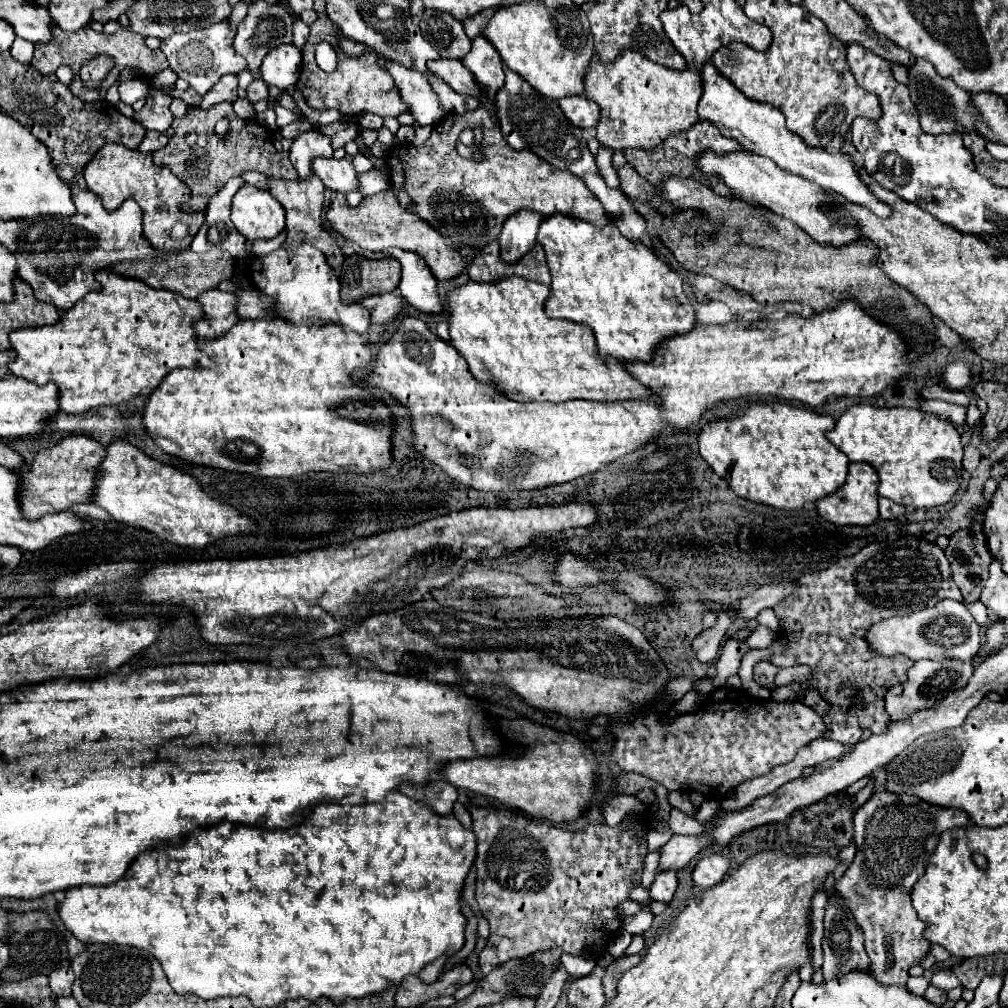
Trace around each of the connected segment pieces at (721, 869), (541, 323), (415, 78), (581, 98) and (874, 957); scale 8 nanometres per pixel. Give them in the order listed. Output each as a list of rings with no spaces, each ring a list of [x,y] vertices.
[[[706,855],[696,863],[696,867],[692,871],[692,881],[694,881],[694,885],[698,885],[702,889],[710,889],[724,879],[724,875],[728,873],[728,867],[730,867],[730,861],[726,857]]]
[[[518,277],[498,279],[496,283],[468,281],[446,293],[450,345],[466,359],[472,375],[484,383],[494,383],[514,401],[646,399],[650,391],[632,379],[620,361],[598,355],[588,327],[546,317],[544,301],[548,293],[544,283]]]
[[[390,59],[386,61],[386,67],[400,89],[400,97],[408,105],[408,113],[418,125],[434,125],[444,117],[446,111],[442,109],[438,97],[422,73],[410,71]]]
[[[568,95],[568,99],[560,99],[558,103],[564,115],[580,129],[592,129],[600,117],[600,107],[586,95]]]
[[[874,793],[854,815],[854,843],[858,847],[856,857],[852,865],[846,869],[844,877],[836,883],[838,893],[844,897],[848,909],[852,911],[856,923],[860,925],[864,933],[864,945],[870,957],[870,971],[876,977],[876,981],[884,985],[904,985],[908,981],[908,969],[912,965],[918,965],[924,955],[930,951],[930,941],[924,939],[922,931],[926,925],[918,919],[916,911],[910,903],[910,893],[914,883],[922,877],[928,859],[932,857],[940,833],[954,827],[970,827],[972,819],[964,811],[956,811],[950,807],[938,807],[932,803],[926,803],[914,795],[906,793]]]

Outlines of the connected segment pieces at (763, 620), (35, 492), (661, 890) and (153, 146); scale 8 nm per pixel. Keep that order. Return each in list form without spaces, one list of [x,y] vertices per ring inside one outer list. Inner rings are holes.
[[[764,609],[764,611],[760,611],[760,615],[756,617],[756,621],[758,621],[760,625],[772,629],[772,631],[778,631],[778,629],[780,629],[780,625],[778,625],[778,617],[776,617],[776,613],[774,613],[772,609]]]
[[[78,433],[68,435],[60,443],[36,453],[28,471],[18,471],[18,505],[26,519],[40,519],[48,513],[66,511],[70,505],[88,503],[92,495],[92,475],[104,459],[104,447]]]
[[[660,871],[650,887],[650,897],[652,897],[652,901],[670,903],[676,893],[676,887],[678,887],[676,871]]]
[[[148,131],[146,137],[142,139],[138,151],[144,151],[144,153],[152,153],[152,151],[158,151],[160,147],[164,147],[168,141],[168,137],[164,133],[158,133],[158,131]]]

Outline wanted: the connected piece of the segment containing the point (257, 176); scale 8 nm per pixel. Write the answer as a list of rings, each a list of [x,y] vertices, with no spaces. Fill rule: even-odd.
[[[248,171],[244,175],[240,175],[248,185],[254,185],[258,189],[266,189],[266,175],[258,173],[258,171]]]

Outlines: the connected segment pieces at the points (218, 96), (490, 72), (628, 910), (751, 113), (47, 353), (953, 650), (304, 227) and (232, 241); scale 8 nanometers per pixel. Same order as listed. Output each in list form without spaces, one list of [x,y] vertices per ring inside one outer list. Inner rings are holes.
[[[224,75],[220,79],[220,83],[216,83],[216,87],[212,87],[212,91],[208,91],[196,107],[208,109],[208,107],[212,107],[216,103],[222,103],[222,101],[232,103],[236,99],[236,89],[238,89],[236,75]]]
[[[478,35],[472,39],[472,51],[462,63],[472,71],[476,83],[480,83],[482,103],[490,105],[496,113],[496,91],[504,83],[504,69],[498,51],[486,37]]]
[[[624,901],[624,903],[620,903],[618,905],[618,913],[622,915],[622,917],[628,917],[628,915],[636,915],[638,911],[642,911],[642,905],[638,903],[638,901]]]
[[[704,63],[704,67],[700,69],[700,77],[704,79],[704,91],[700,97],[698,115],[702,121],[714,123],[724,137],[736,139],[742,145],[742,149],[750,153],[772,159],[778,167],[784,167],[784,171],[788,173],[800,175],[804,179],[812,179],[826,191],[834,191],[852,203],[868,207],[878,217],[890,215],[890,207],[878,201],[870,193],[870,189],[860,181],[856,165],[848,155],[832,155],[820,147],[808,147],[798,135],[788,131],[780,109],[744,97],[744,93],[740,93],[728,79],[724,79],[724,75],[716,71],[716,67],[712,67],[712,63]]]
[[[108,269],[96,271],[96,281],[100,283],[100,289],[88,293],[84,299],[74,303],[72,309],[64,311],[60,321],[44,327],[16,329],[8,335],[10,347],[16,351],[14,363],[8,365],[10,373],[34,383],[54,381],[60,389],[60,409],[72,415],[82,415],[90,409],[130,401],[144,389],[152,391],[172,369],[212,365],[208,355],[198,349],[196,335],[192,331],[192,321],[200,319],[202,315],[198,301],[186,299],[166,289],[152,289],[146,283],[114,275]]]
[[[952,599],[940,601],[936,607],[916,611],[912,615],[892,617],[880,621],[868,631],[868,643],[882,655],[896,655],[902,653],[912,661],[920,659],[952,659],[958,657],[962,661],[972,659],[978,655],[980,649],[980,625],[974,621],[970,611]]]
[[[312,173],[308,175],[308,179],[296,179],[296,181],[286,181],[286,179],[276,179],[276,177],[268,177],[268,191],[284,205],[286,209],[286,231],[288,231],[288,243],[308,243],[316,249],[320,249],[328,263],[332,263],[332,267],[342,265],[342,253],[340,247],[336,243],[336,239],[324,229],[322,223],[322,207],[324,207],[324,183]]]
[[[232,177],[208,203],[206,223],[200,227],[192,241],[192,251],[206,253],[210,249],[224,249],[232,257],[240,257],[246,249],[246,239],[236,231],[230,221],[230,199],[244,185],[240,177]]]

